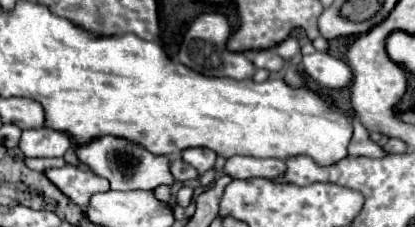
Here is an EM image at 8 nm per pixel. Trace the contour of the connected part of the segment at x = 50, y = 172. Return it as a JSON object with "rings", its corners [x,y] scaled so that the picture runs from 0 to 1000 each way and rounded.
{"rings":[[[157,722],[152,740],[113,740],[108,775],[186,907],[210,907],[219,855],[258,846],[263,802],[234,775],[224,749],[186,740],[176,722]]]}

